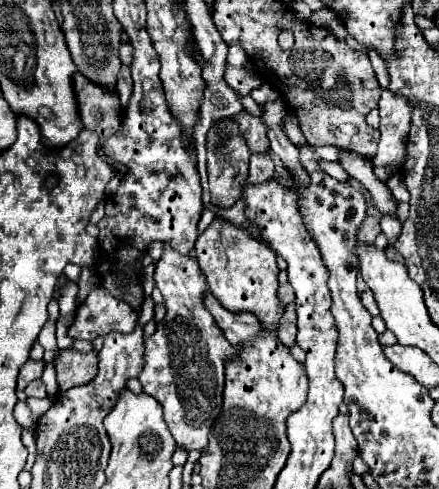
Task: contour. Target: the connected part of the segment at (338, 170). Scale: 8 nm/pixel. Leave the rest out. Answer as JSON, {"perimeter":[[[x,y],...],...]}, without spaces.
{"perimeter":[[[321,160],[321,166],[323,166],[323,170],[329,174],[329,176],[333,176],[335,180],[347,180],[349,178],[349,174],[337,164],[337,162],[329,162],[329,160]]]}

